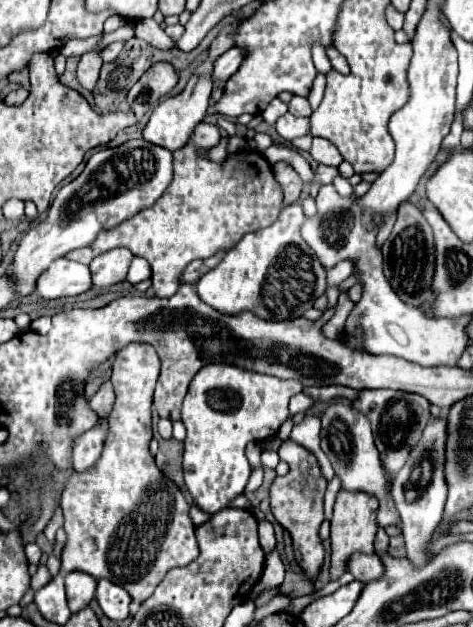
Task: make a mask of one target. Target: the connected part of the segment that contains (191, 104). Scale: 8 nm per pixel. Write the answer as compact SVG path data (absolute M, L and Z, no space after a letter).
M233 20L231 24L227 24L225 28L221 28L221 32L217 34L217 38L211 42L207 60L193 72L193 76L189 78L185 90L183 90L181 94L173 96L173 98L163 100L163 102L151 112L151 118L149 118L149 122L147 122L145 130L143 130L143 138L145 138L147 142L157 144L157 146L163 146L163 148L175 152L175 150L183 148L183 146L191 140L191 136L193 136L197 124L201 124L201 122L205 120L205 114L207 114L209 96L211 96L211 90L213 90L213 80L211 80L213 64L215 64L215 60L217 60L223 52L227 52L229 48L235 46L233 34L235 34L235 30L239 28L239 24L241 24L241 20Z

